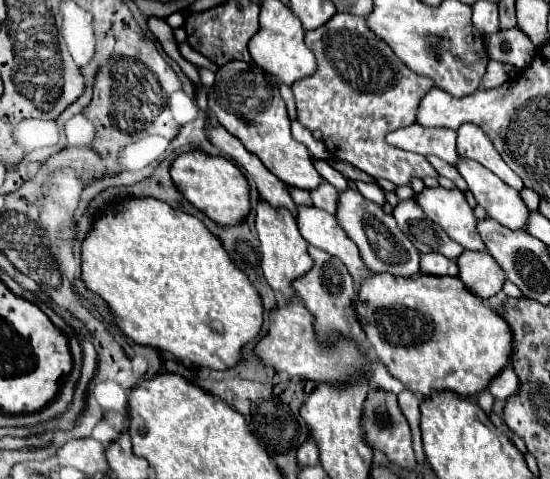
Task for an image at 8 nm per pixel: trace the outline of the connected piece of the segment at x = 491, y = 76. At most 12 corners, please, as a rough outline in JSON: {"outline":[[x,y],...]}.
{"outline":[[490,61],[482,89],[496,89],[508,79],[506,67]]}

